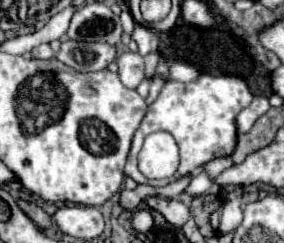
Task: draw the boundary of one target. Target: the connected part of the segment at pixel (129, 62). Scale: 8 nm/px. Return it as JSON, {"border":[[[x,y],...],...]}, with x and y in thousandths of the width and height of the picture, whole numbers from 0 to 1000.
{"border":[[[440,210],[419,226],[412,267],[426,342],[454,366],[482,366],[482,350],[504,333],[504,235],[489,218]]]}

